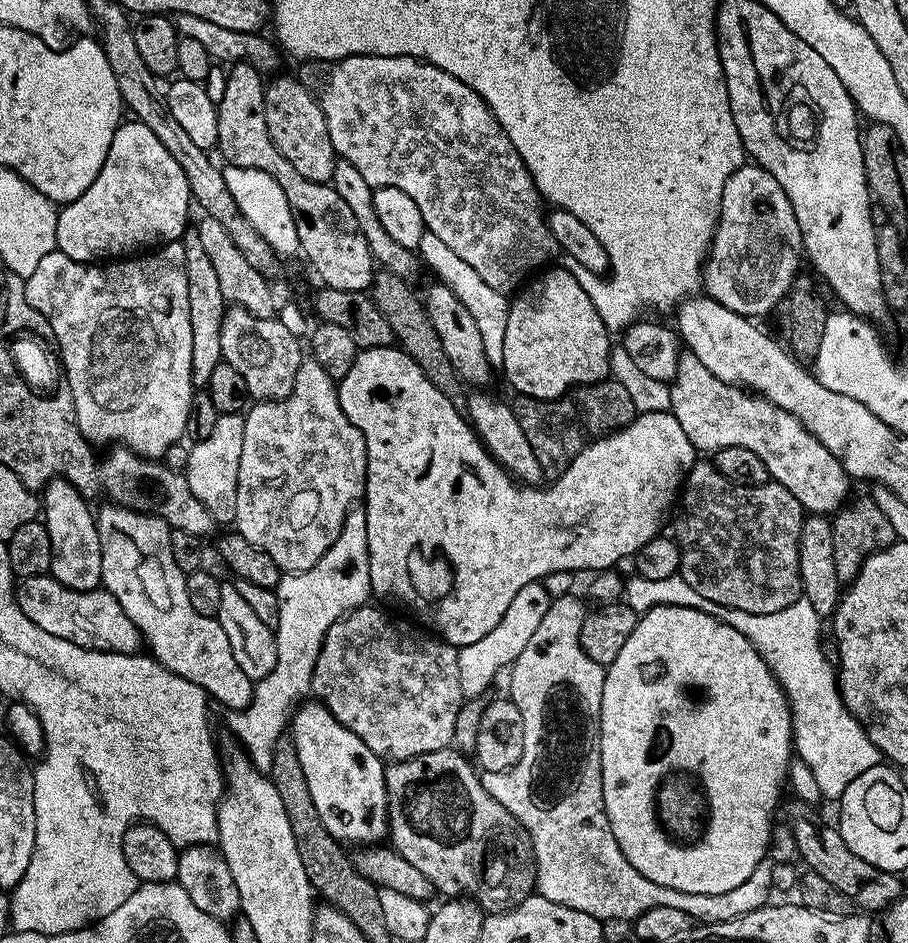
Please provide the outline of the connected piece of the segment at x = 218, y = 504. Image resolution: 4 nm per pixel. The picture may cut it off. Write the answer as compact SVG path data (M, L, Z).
M242 414L219 415L209 437L195 441L188 454L184 473L194 496L202 502L205 513L220 524L235 523L238 504L238 465L242 458L245 420Z

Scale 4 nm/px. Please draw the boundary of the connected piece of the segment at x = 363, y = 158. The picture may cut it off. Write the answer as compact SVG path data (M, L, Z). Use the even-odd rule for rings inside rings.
M347 56L345 60L335 62L306 60L299 67L298 78L320 103L320 109L326 118L326 126L330 130L330 142L337 157L356 167L373 190L397 188L403 190L405 194L410 194L410 198L414 198L415 204L418 205L418 210L422 210L425 229L438 234L438 238L442 238L442 242L446 242L446 246L450 246L450 250L454 250L454 254L458 254L462 262L467 262L478 273L478 278L482 278L486 286L494 286L494 290L505 294L515 293L533 273L549 263L547 260L552 255L557 255L558 245L554 234L550 234L546 208L542 203L540 191L536 189L536 183L532 181L532 175L528 173L528 167L522 162L518 150L514 150L514 142L510 142L498 118L494 118L488 103L474 89L466 86L466 82L454 78L454 74L446 74L446 70L428 64L425 60L415 60L413 56Z

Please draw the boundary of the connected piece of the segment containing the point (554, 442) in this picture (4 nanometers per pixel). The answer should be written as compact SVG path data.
M611 378L570 388L553 400L521 395L515 399L511 401L514 418L518 418L518 426L522 426L522 434L526 434L530 450L534 450L534 458L538 458L538 466L542 466L548 478L562 475L587 444L615 429L623 428L638 415L622 382Z

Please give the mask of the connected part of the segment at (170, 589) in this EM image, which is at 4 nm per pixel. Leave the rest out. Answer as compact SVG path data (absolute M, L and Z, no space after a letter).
M111 502L95 513L102 550L100 582L134 622L153 660L198 685L224 708L243 710L252 701L254 681L234 662L226 630L214 616L198 614L186 594L186 575L178 570L170 548L172 528L150 511L133 511Z

